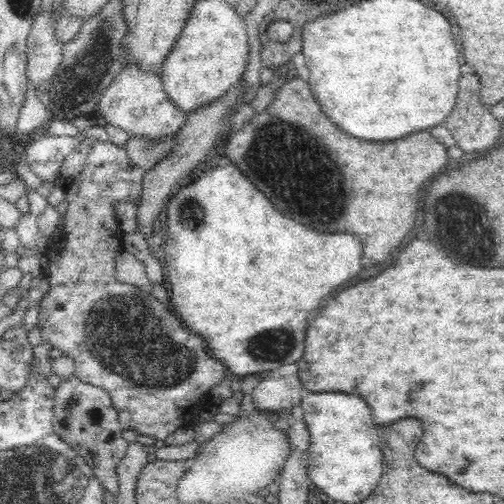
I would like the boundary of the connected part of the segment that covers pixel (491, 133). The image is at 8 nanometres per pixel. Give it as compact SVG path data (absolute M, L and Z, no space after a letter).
M462 64L462 80L460 80L459 93L452 112L448 114L443 125L454 135L456 145L463 152L480 152L496 144L500 136L500 122L490 113L489 107L483 105L479 99L480 80L468 64Z

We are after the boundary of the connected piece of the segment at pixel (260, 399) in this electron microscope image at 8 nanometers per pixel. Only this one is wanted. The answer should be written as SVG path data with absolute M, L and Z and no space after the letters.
M276 374L261 379L251 393L253 406L275 416L280 410L301 406L305 390L297 375L279 377Z

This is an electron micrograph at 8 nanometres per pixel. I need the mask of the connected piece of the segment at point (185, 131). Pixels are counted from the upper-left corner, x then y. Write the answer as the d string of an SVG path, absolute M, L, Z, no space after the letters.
M240 78L220 100L212 102L212 104L206 104L206 106L200 106L196 108L194 112L190 112L187 115L184 126L180 128L178 134L175 136L172 150L167 157L159 160L151 169L148 169L143 174L142 182L142 196L140 196L140 202L137 208L137 226L139 227L144 240L147 240L154 228L154 221L158 218L158 214L164 213L166 209L166 202L172 196L174 189L193 175L196 170L196 166L205 160L205 156L210 152L210 148L214 147L216 142L216 136L222 127L222 120L224 116L228 114L230 108L234 107L236 97L242 92L243 79Z

